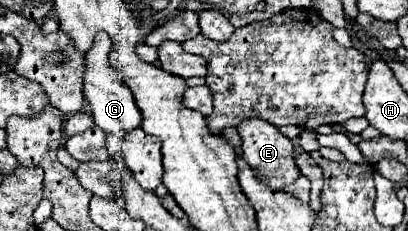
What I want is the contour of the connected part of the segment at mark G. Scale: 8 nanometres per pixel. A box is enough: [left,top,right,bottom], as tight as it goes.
[83,32,141,132]

